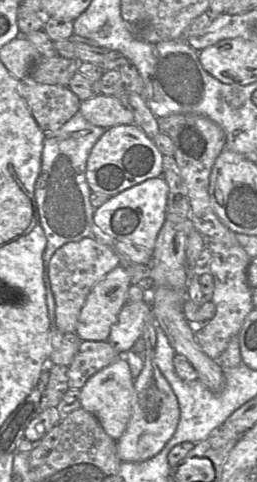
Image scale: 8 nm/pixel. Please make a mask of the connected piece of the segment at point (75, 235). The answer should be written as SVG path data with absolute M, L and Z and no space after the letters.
M78 111L61 128L45 132L39 176L35 186L35 200L47 244L43 254L43 279L51 331L55 324L55 300L48 275L51 257L66 243L93 237L94 207L90 202L91 189L86 179L86 165L90 152L107 129L93 125Z

